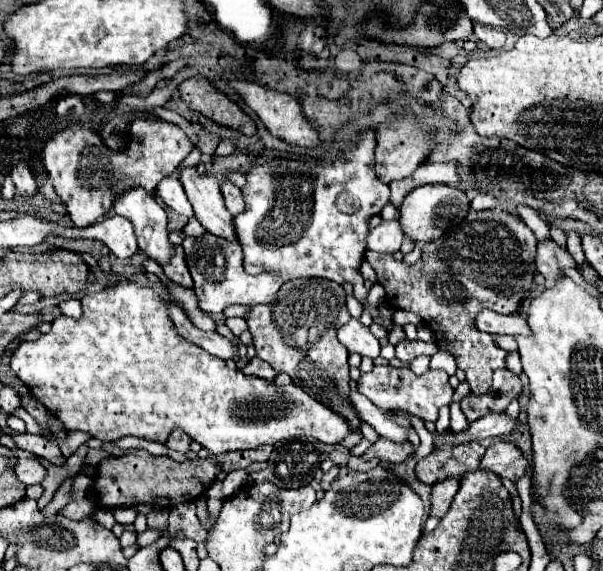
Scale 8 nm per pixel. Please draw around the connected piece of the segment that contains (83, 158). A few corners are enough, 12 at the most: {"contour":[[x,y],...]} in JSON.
{"contour":[[138,117],[124,151],[80,125],[46,143],[74,227],[126,189],[156,189],[194,149],[180,127]]}

